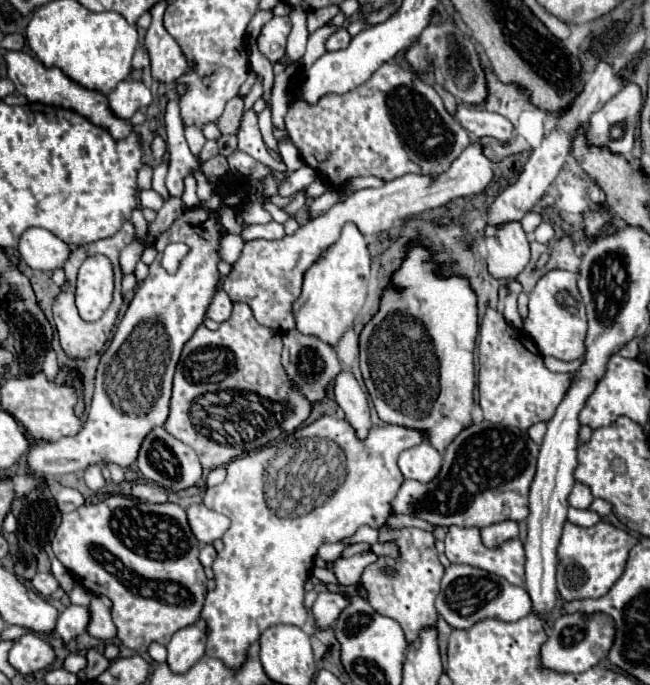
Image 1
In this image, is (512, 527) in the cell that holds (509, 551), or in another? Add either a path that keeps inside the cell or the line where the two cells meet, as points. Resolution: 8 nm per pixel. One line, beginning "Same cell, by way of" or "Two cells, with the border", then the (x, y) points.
Two cells, with the border (479, 529), (482, 542), (486, 548), (496, 549), (502, 546), (504, 542), (508, 542), (508, 540), (521, 538)

